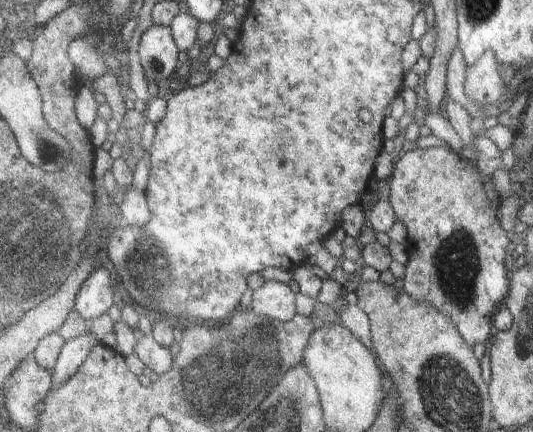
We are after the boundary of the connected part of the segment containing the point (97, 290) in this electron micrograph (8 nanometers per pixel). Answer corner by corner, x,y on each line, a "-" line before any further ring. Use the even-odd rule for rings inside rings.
100,268
96,269
82,285
76,299
75,310
88,325
104,316
114,306
112,280
112,272

